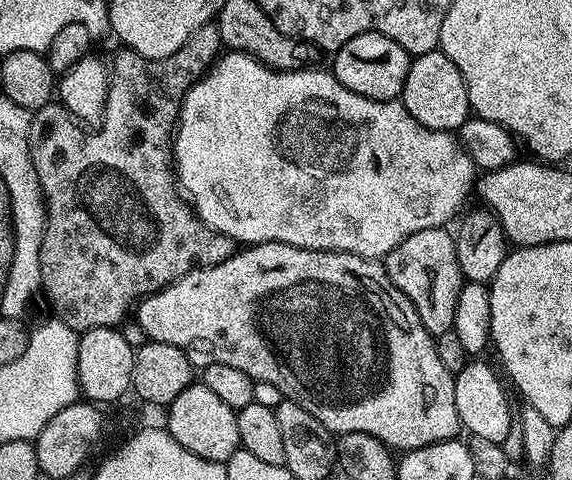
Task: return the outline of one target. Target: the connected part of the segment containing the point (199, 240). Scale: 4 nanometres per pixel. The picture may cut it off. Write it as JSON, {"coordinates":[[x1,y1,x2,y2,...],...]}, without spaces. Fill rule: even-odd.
{"coordinates":[[210,24,199,28,192,36,179,47,174,54,166,58,144,58,136,54,134,50,122,49,121,55,111,62,111,77,109,79,109,105,105,108,105,117,100,123,98,134,84,134,82,123,70,114,67,107,60,101,54,100,43,108,32,111,32,126,29,132,31,160,35,164,35,172,38,173,44,194,45,208,48,214,48,226,42,240,41,289,44,296,49,297,49,306,52,313,63,324,67,324,72,330,84,332,91,328,103,328,111,326,120,327,125,313,130,313,131,307,147,294,156,294,165,286,179,280,184,274,190,274,202,266,214,266,223,260,227,260,235,252,235,243,225,234,218,234,210,226,205,225,196,213,191,209,190,203,183,197,178,183,175,181,175,159,173,157,173,140,175,127,181,113,181,102,185,94,192,88,201,75,217,61,222,53,223,43,221,33,216,25]]}

